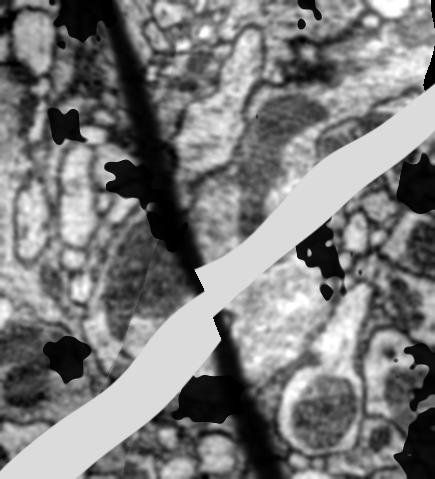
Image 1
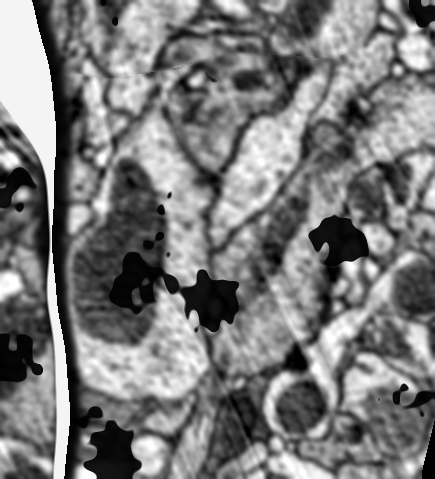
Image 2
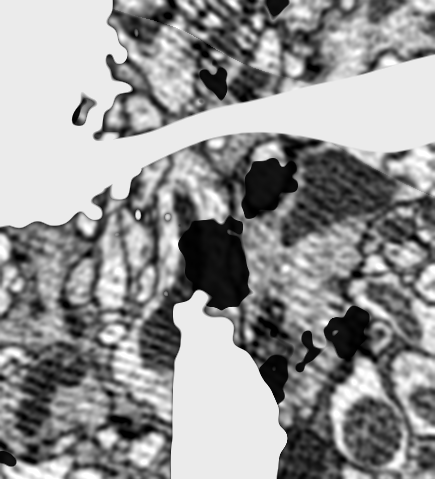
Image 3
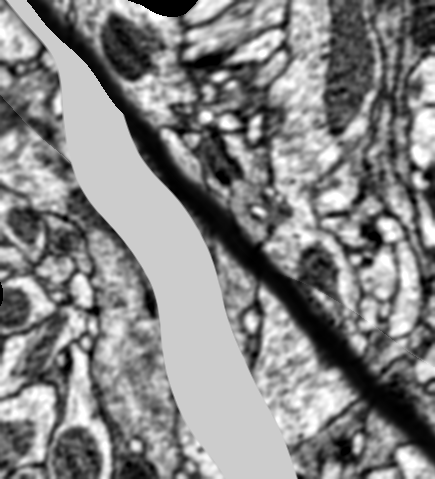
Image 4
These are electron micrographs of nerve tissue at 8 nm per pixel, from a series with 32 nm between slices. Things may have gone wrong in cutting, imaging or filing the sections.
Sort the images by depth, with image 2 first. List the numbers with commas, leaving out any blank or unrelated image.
2, 1, 4, 3

